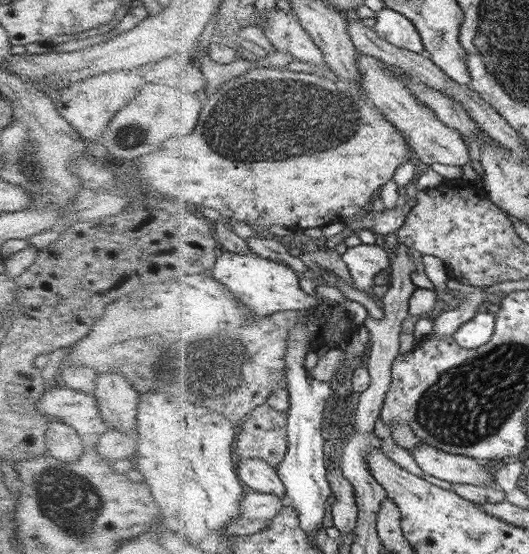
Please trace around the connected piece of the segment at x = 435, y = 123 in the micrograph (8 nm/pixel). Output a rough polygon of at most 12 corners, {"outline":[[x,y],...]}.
{"outline":[[359,51],[369,101],[426,164],[471,163],[468,141],[392,66]]}

